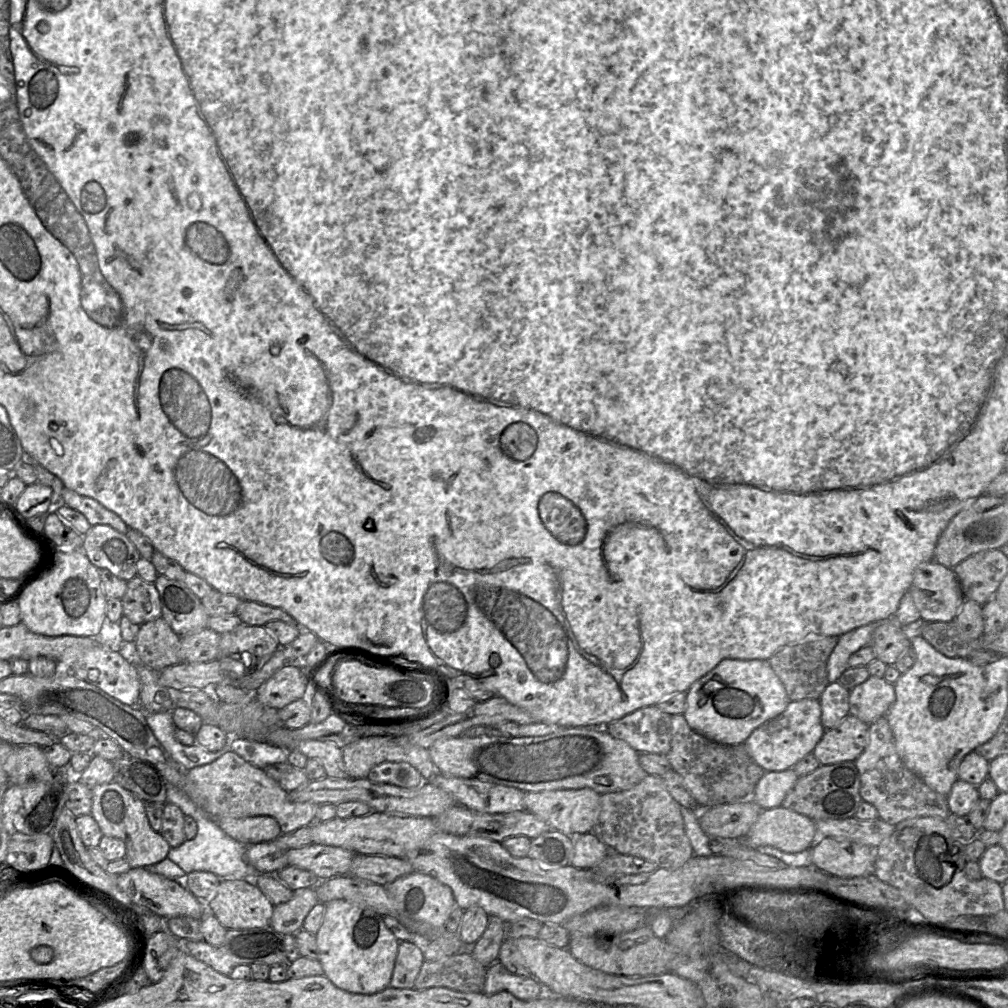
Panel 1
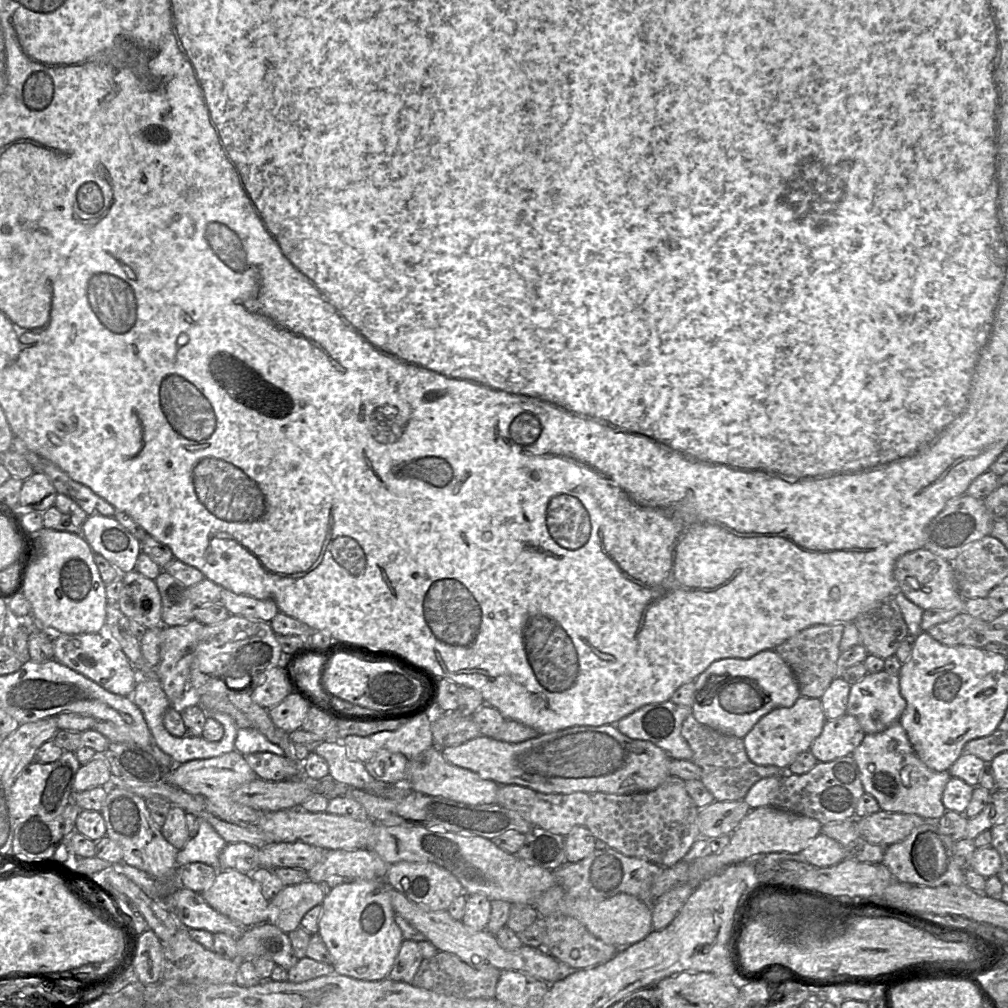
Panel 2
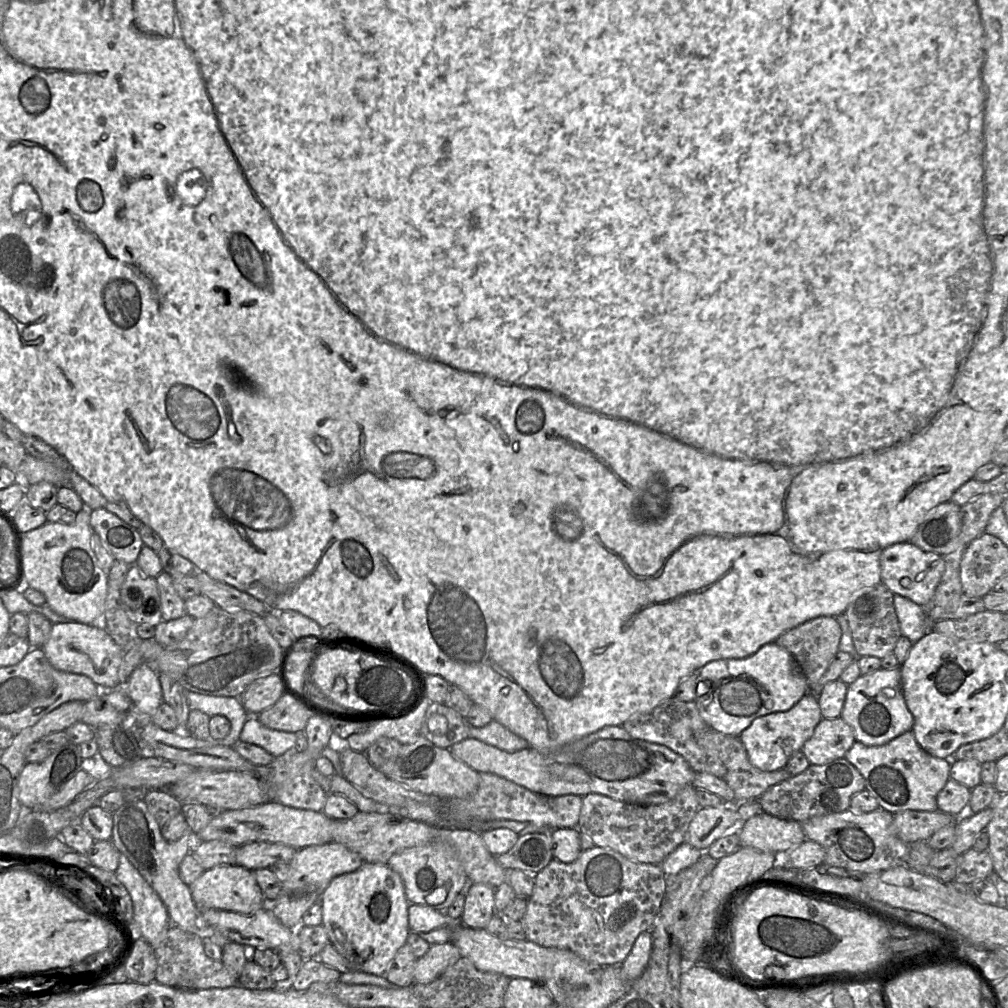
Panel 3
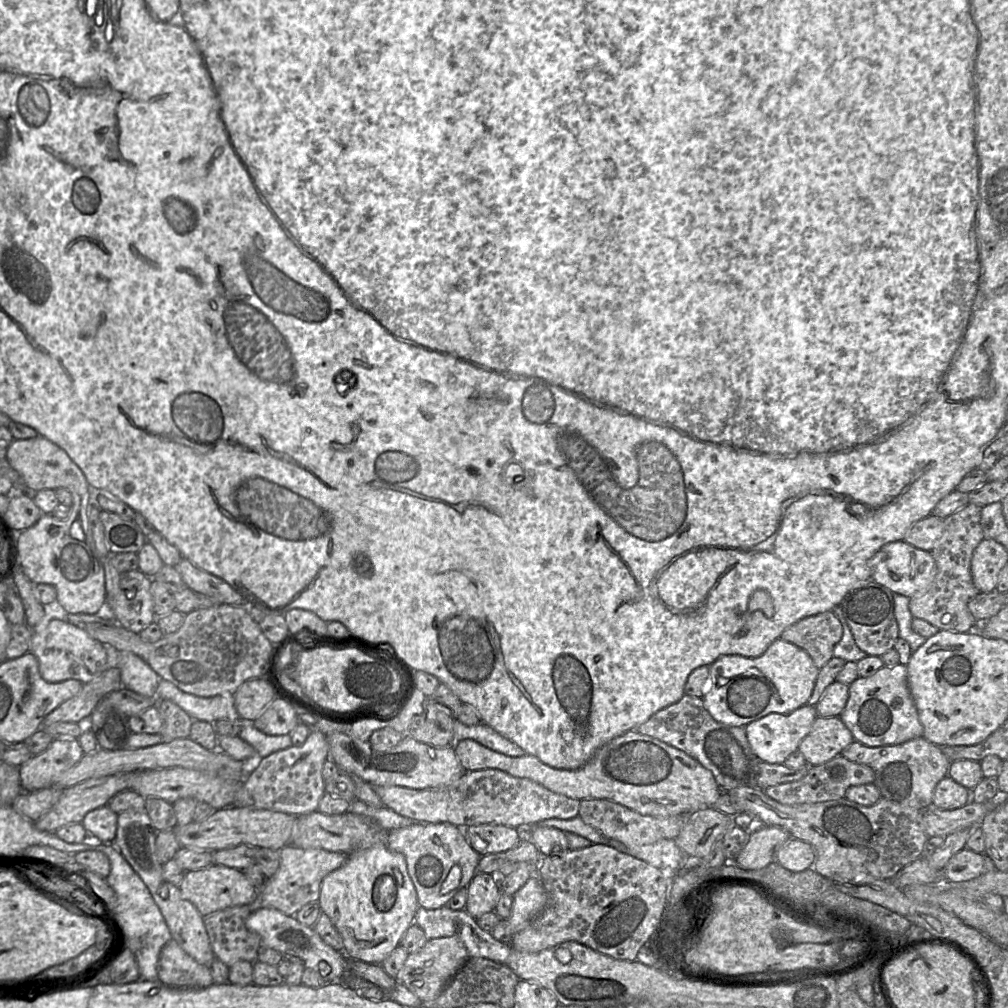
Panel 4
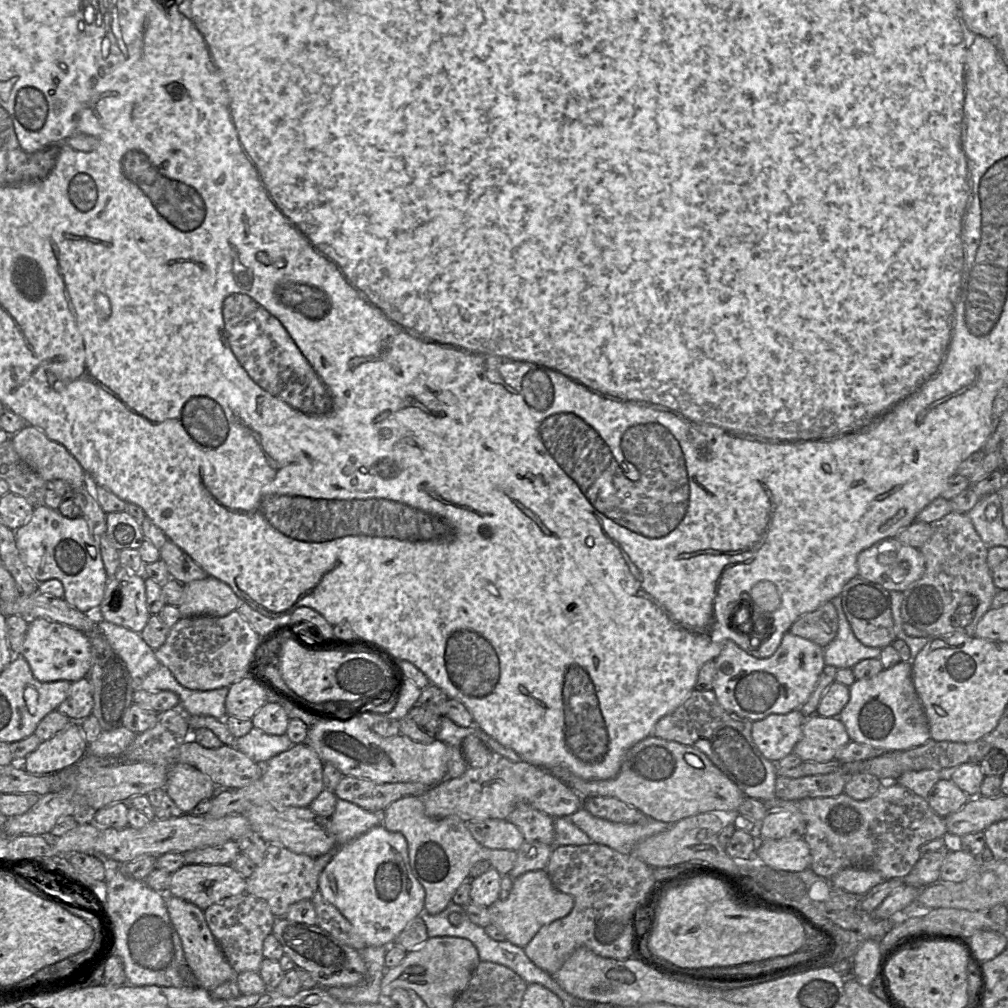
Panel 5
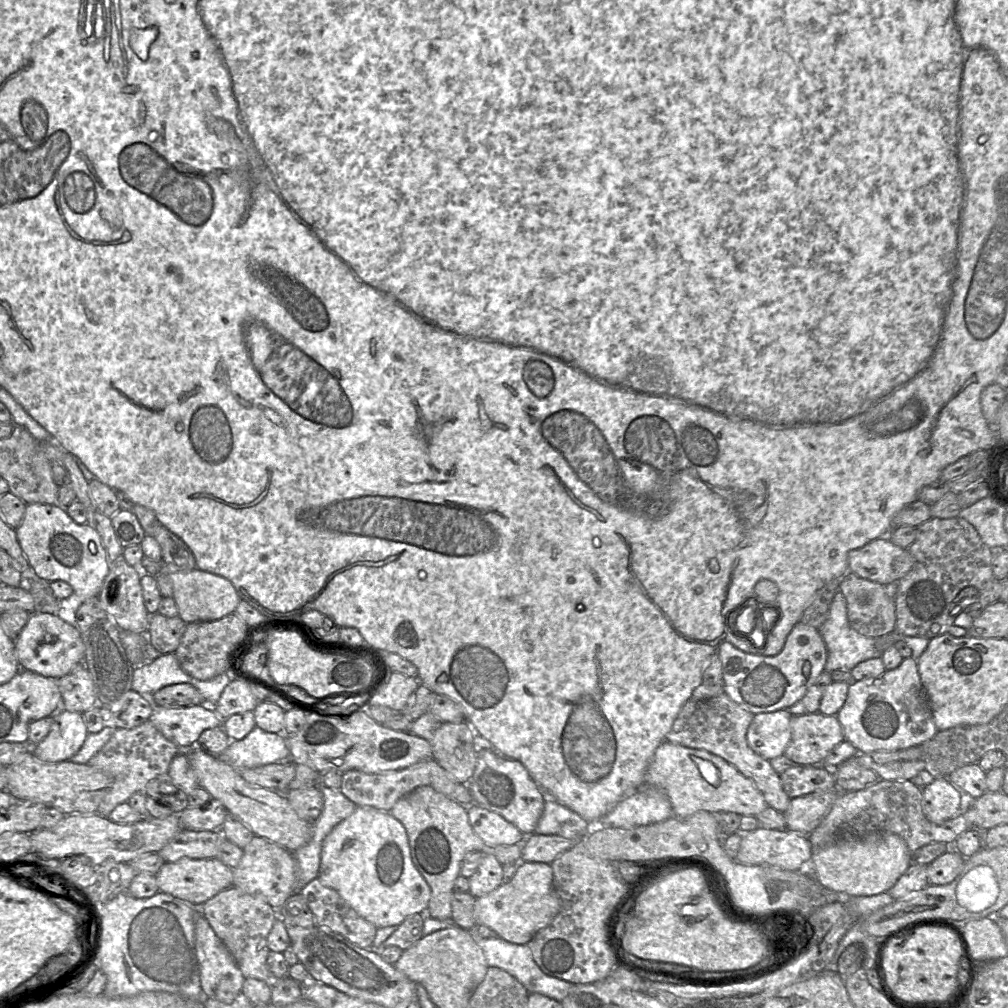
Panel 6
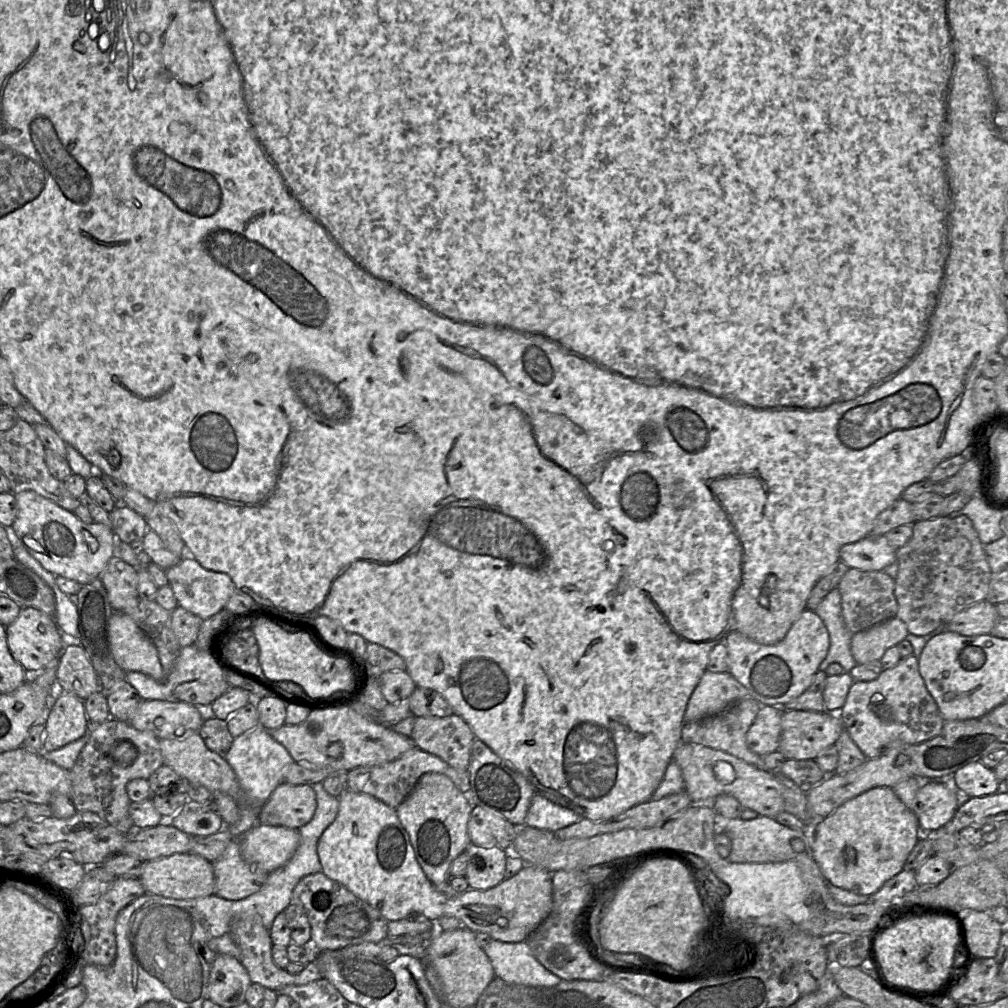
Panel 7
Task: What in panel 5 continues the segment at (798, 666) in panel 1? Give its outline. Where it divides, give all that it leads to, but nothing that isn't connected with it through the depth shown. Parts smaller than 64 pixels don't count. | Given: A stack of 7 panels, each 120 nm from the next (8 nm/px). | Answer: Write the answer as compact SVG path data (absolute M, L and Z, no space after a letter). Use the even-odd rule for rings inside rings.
M828 601L816 610L800 616L788 632L825 648L835 638L837 630L837 612L832 602Z

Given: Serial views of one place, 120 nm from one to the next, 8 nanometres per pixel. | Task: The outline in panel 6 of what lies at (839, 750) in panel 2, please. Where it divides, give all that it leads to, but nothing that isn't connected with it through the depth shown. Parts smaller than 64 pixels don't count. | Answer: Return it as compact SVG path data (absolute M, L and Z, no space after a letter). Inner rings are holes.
M816 712L793 716L791 738L784 755L796 765L820 765L825 757L844 740L843 727L836 715L824 715Z

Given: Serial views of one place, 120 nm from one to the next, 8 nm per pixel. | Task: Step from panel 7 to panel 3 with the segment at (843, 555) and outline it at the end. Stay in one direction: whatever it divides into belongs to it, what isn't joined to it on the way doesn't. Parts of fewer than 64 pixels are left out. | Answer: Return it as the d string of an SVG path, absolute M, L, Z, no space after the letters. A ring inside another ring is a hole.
M911 542L890 545L880 555L881 584L893 594L899 594L920 606L925 606L931 601L944 571L945 561L942 556L926 552Z

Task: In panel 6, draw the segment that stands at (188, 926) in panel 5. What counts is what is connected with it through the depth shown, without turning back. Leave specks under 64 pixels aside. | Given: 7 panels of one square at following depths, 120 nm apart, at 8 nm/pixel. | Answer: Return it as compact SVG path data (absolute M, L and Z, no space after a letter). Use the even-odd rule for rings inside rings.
M201 912L194 914L194 936L202 998L208 997L226 1004L232 1003L236 996L240 994L245 977L226 946L214 933Z

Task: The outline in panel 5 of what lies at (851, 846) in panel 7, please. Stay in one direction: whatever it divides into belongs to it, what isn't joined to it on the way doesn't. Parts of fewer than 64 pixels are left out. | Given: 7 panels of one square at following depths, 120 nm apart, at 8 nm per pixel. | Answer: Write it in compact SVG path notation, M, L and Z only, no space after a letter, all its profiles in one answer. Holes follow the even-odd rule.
M845 868L831 878L838 888L857 895L864 895L874 886L882 883L880 873L868 868Z

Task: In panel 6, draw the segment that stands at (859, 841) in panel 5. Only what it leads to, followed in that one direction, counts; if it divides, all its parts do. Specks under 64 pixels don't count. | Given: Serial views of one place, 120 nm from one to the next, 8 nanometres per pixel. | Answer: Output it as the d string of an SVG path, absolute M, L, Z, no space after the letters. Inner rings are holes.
M878 780L876 783L858 791L839 792L831 810L820 825L808 835L813 852L833 843L843 840L858 840L873 833L892 833L901 837L910 853L934 842L944 842L953 845L960 834L971 829L964 816L964 811L943 824L934 824L924 815L922 810L922 788L911 780Z

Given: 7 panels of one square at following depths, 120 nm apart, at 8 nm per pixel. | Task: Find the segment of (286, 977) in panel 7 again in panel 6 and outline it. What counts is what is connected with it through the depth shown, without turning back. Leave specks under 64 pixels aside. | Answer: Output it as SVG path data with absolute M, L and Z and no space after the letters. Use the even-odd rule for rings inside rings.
M231 886L206 901L201 913L217 937L226 946L245 978L254 978L275 987L280 978L275 977L267 967L267 937L277 919L277 912L263 897L244 893Z

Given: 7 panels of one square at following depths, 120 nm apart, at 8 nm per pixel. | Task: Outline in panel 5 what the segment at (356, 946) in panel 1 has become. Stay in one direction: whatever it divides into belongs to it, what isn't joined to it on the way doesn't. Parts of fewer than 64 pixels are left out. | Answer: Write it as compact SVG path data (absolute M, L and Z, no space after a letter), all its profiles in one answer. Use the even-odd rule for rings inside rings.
M383 825L371 828L343 845L322 870L318 891L351 923L366 946L389 946L405 927L424 909L425 890L412 873L406 838L388 831Z

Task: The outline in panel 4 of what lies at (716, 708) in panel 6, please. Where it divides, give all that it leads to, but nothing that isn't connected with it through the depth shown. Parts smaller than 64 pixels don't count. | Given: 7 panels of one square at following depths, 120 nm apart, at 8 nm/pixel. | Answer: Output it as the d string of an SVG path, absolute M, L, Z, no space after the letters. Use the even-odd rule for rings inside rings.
M685 694L678 702L673 703L655 714L636 731L648 735L678 748L700 762L706 769L712 772L722 792L740 787L757 787L760 760L751 750L746 736L745 726L730 726L716 721L704 706L701 697Z

